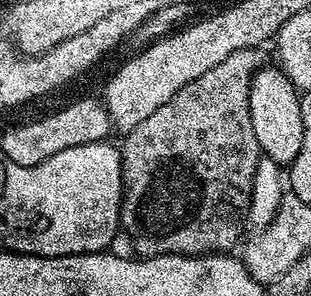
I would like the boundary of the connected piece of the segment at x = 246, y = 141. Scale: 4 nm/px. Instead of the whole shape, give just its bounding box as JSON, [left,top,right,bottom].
[120,48,265,258]

